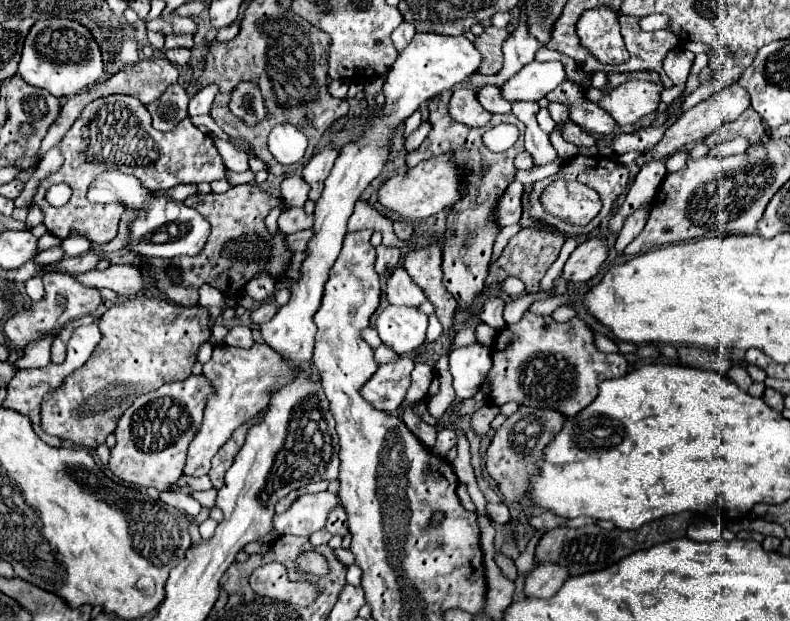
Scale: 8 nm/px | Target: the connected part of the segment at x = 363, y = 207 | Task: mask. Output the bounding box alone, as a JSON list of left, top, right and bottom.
[348,201,412,249]

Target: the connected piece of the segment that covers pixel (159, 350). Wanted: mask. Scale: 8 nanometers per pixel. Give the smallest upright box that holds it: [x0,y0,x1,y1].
[40,295,210,449]

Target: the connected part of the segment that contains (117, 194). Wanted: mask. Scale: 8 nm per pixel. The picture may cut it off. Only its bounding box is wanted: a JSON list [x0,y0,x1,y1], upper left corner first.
[88,171,210,259]

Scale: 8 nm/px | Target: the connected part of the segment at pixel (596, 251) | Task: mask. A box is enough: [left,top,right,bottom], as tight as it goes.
[562,237,608,283]

